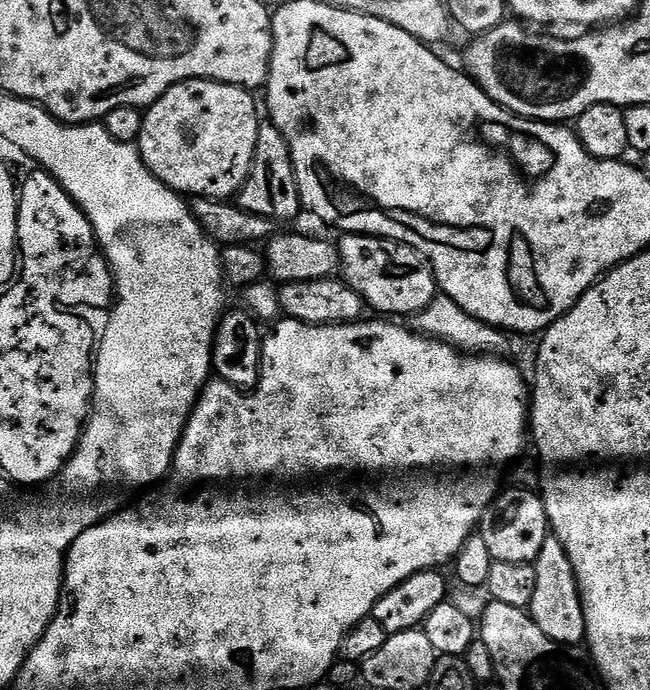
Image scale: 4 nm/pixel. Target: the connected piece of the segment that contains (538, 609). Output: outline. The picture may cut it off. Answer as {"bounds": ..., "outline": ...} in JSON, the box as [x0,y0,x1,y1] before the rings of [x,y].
{"bounds":[527,535,586,646],"outline":[[[553,535],[542,542],[542,550],[538,550],[538,558],[535,560],[536,581],[534,582],[534,598],[530,602],[527,611],[533,622],[550,638],[559,644],[580,646],[586,640],[586,618],[580,601],[580,587],[574,574],[574,566],[570,566],[570,558]]]}

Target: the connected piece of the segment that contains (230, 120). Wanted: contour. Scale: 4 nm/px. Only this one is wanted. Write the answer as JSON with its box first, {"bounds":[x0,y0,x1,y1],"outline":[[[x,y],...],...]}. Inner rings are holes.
{"bounds":[138,80,262,200],"outline":[[[187,80],[174,85],[144,112],[142,134],[138,141],[140,156],[167,188],[185,197],[209,196],[212,200],[235,197],[248,181],[262,123],[262,117],[256,113],[256,100],[252,96],[255,95],[247,88],[217,80]]]}

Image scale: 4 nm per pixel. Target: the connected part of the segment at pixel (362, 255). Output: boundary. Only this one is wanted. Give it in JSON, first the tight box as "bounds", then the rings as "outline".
{"bounds":[338,234,438,318],"outline":[[[344,234],[338,240],[338,276],[364,300],[373,313],[384,318],[404,318],[433,305],[438,289],[432,268],[424,257],[405,244],[379,236]]]}

